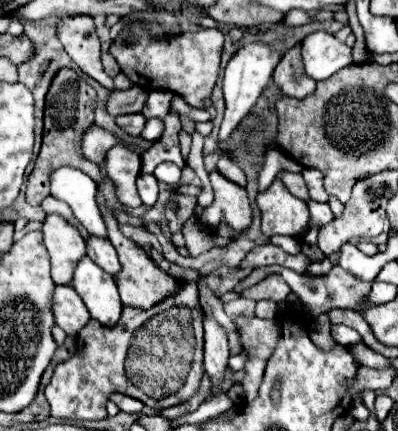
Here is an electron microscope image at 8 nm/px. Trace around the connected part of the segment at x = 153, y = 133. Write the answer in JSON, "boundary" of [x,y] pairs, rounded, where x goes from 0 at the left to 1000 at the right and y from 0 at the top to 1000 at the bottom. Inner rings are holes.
{"boundary":[[[372,276],[352,318],[367,327],[392,327],[407,313],[407,299],[412,299],[412,290],[402,276]]]}

